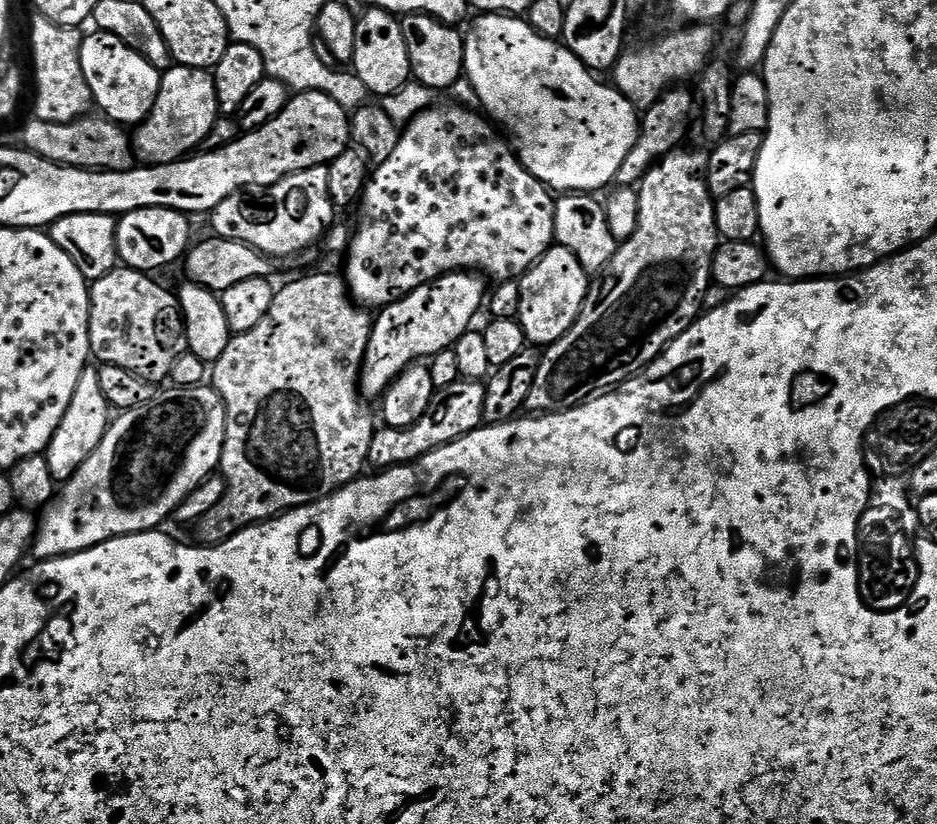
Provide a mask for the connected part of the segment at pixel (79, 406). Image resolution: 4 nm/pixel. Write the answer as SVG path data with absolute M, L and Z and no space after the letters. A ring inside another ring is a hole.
M89 366L82 370L82 378L78 378L78 386L74 389L74 398L70 398L70 406L66 406L66 414L62 414L62 422L58 422L58 430L54 430L54 438L48 443L47 458L50 462L50 474L58 482L66 482L98 450L98 442L106 434L108 425L113 419L113 409L106 402L106 394L102 394L102 385L98 382L99 367Z

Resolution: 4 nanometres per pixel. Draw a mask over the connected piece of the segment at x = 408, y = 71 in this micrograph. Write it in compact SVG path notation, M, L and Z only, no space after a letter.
M371 6L365 7L366 10L363 13L362 11L356 17L356 37L354 41L354 58L352 59L352 63L350 65L351 71L356 73L358 78L362 78L362 82L364 83L364 87L368 89L369 93L373 97L376 96L392 96L396 91L399 90L400 87L403 86L407 80L411 81L413 79L412 74L412 63L410 62L410 54L406 50L406 38L402 38L402 26L400 25L400 20L397 19L393 13L386 11L385 8L374 8Z

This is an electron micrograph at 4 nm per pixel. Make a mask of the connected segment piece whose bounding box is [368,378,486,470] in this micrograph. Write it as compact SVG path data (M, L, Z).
M456 380L450 386L438 388L434 398L430 398L430 406L426 406L426 414L414 422L414 426L405 428L377 427L374 438L370 442L368 464L376 470L396 468L400 464L412 464L426 454L454 442L459 436L470 434L485 423L484 403L486 390L478 380Z

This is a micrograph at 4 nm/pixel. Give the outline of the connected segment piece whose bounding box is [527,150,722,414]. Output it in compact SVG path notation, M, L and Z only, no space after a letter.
M677 150L671 152L668 156L664 156L640 181L638 185L640 209L638 210L638 226L634 230L634 234L629 240L623 241L617 247L614 258L610 258L608 265L589 283L584 305L574 322L574 326L570 326L568 333L562 338L558 338L558 342L547 345L543 349L538 366L538 378L534 378L532 389L528 395L527 407L533 413L563 412L566 408L574 408L577 404L583 404L585 400L590 400L593 396L603 393L605 390L611 390L623 384L624 381L631 380L633 376L639 376L652 361L660 357L661 352L668 347L671 340L677 340L701 315L703 296L706 294L708 286L713 283L712 263L716 257L716 250L722 243L722 237L720 231L716 229L714 197L710 194L708 182L705 179L708 174L708 152L704 150L702 152L684 151Z

